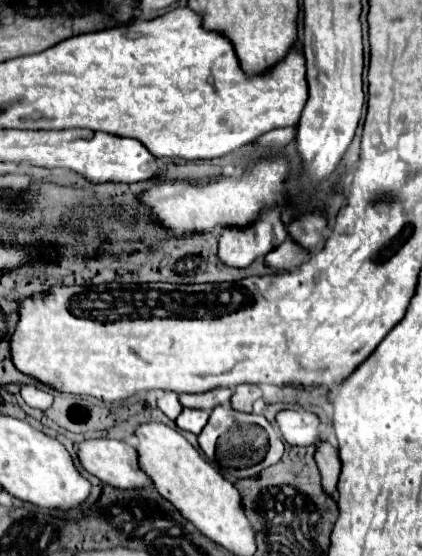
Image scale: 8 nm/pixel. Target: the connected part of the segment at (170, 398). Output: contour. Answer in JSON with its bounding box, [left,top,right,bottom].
[158,392,182,420]

